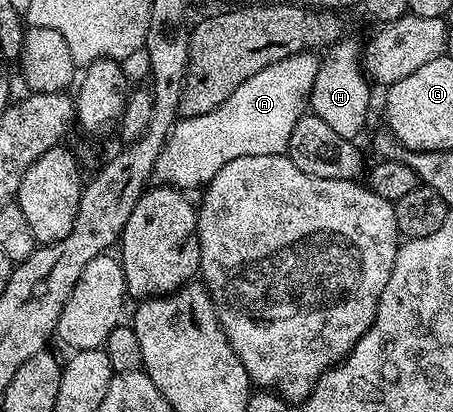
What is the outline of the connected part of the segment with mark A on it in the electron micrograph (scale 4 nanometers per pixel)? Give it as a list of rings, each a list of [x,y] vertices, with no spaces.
[[[302,52],[279,60],[251,76],[219,108],[203,116],[181,118],[165,139],[165,147],[155,160],[153,178],[161,184],[204,187],[231,160],[239,156],[271,156],[289,149],[291,128],[306,113],[310,94],[322,64],[313,52]]]

